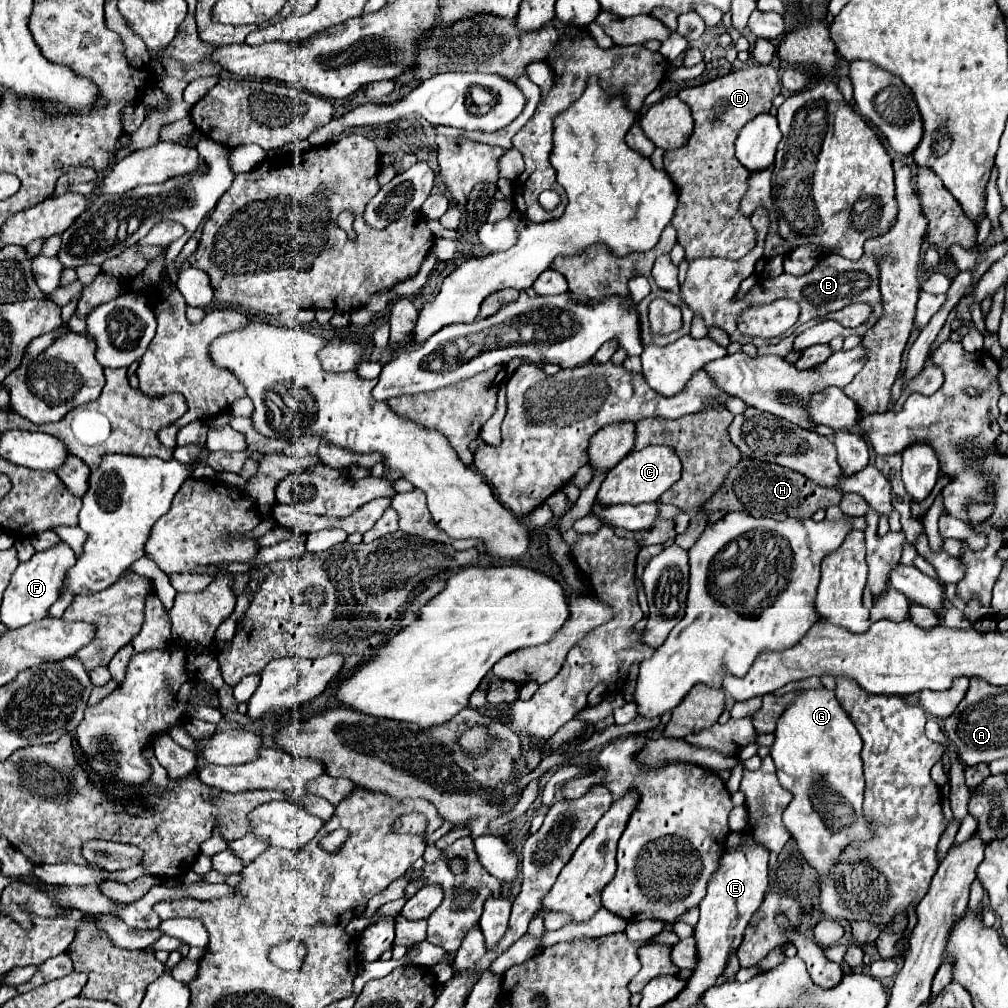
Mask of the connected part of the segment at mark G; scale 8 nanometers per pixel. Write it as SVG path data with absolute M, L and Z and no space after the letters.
M824 686L796 696L778 718L770 756L776 764L780 786L794 796L784 810L784 826L792 832L792 838L818 872L818 878L830 872L848 844L872 838L862 814L864 774L860 750L862 738L856 726L850 722L834 690Z

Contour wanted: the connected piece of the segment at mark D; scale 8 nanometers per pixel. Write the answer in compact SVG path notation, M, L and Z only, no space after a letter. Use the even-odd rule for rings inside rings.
M754 64L702 86L680 90L678 98L690 104L696 126L684 148L668 150L664 154L664 168L680 188L680 202L672 226L676 228L678 242L684 246L690 262L704 256L738 260L754 248L756 230L752 228L750 218L738 210L742 194L748 188L750 172L736 160L734 140L746 122L770 110L772 98L780 94L782 86L790 92L800 92L813 78L813 71L802 66L788 66L782 78L778 78L778 72L770 64Z

